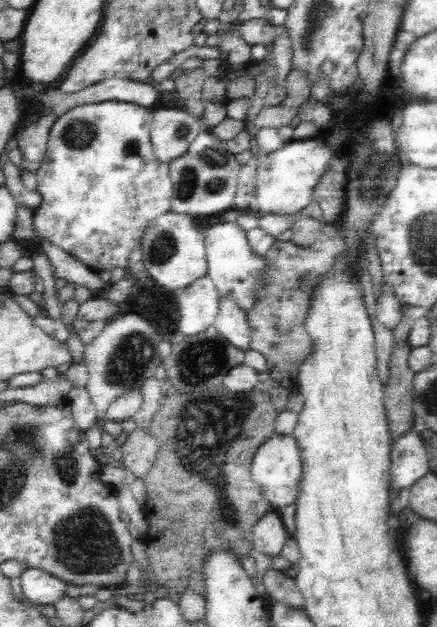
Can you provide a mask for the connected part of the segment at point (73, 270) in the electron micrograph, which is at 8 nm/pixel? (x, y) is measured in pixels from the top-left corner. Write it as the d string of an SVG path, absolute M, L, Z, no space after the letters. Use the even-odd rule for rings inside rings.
M50 241L39 242L39 249L46 256L53 268L53 277L62 278L67 283L74 283L76 286L84 286L90 290L92 296L100 296L104 291L105 283L102 282L98 272L83 264L74 256L62 251L62 249L52 245Z

